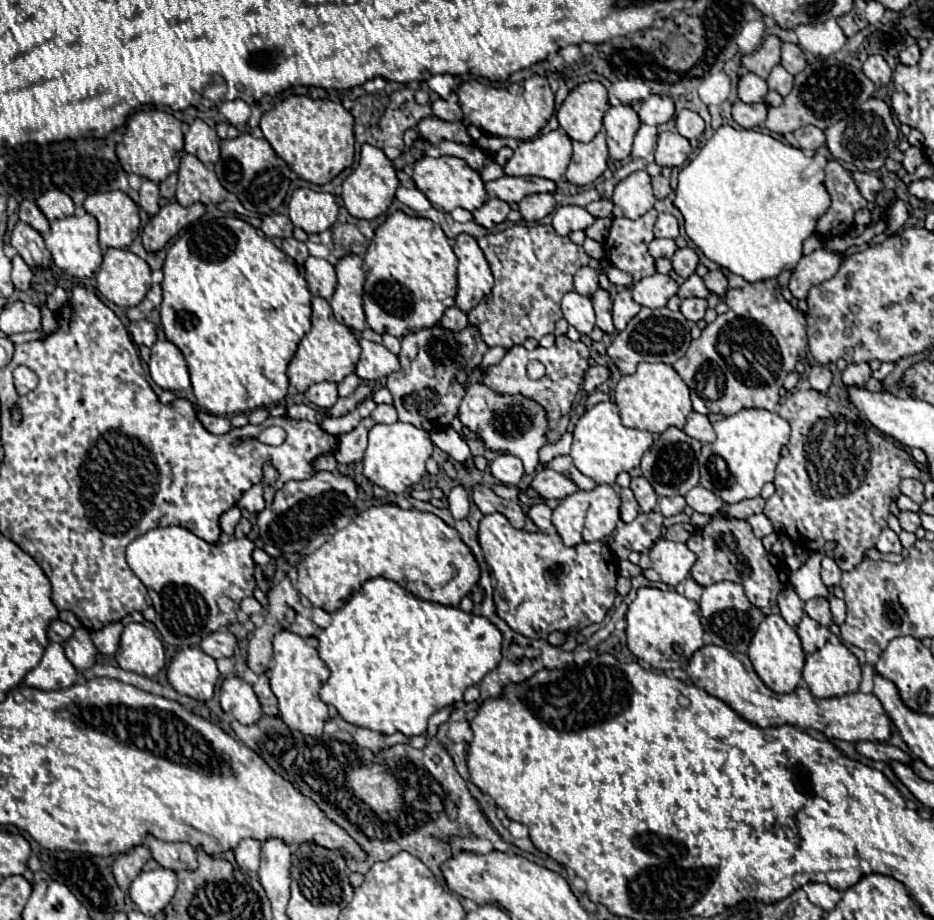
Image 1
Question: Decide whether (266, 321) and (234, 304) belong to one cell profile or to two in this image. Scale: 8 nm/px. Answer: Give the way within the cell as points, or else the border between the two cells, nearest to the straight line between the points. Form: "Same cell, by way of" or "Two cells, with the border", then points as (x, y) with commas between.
Same cell, by way of (253, 327)

